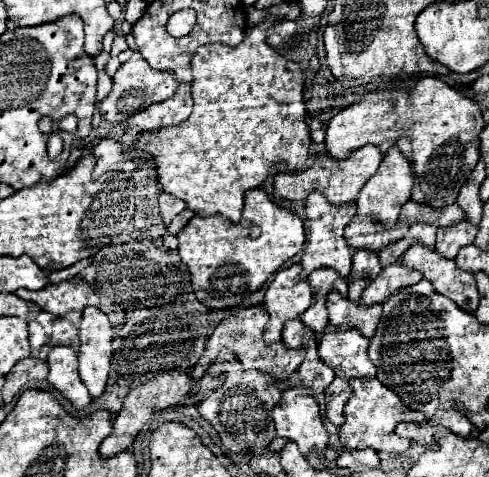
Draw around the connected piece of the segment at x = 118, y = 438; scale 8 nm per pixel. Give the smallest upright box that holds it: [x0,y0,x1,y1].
[100,371,226,457]

